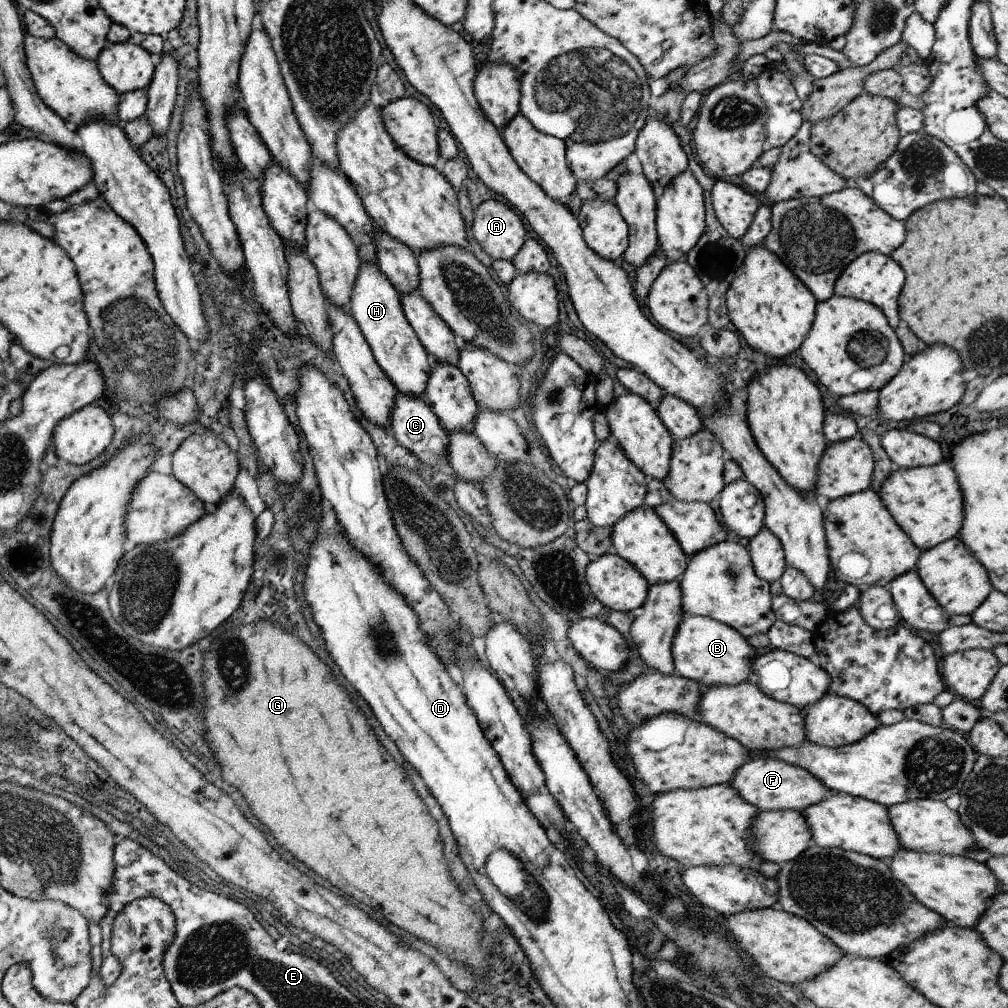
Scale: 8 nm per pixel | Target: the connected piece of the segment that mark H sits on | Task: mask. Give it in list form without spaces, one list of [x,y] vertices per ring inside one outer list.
[[[362,263],[353,298],[350,315],[359,325],[368,344],[371,345],[380,368],[395,384],[397,392],[408,397],[424,397],[434,362],[419,341],[418,335],[407,321],[403,311],[402,296],[374,263]]]

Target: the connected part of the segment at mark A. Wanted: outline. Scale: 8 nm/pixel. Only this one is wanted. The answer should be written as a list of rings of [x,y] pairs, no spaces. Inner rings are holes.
[[[492,198],[481,203],[475,213],[472,232],[474,232],[476,242],[493,259],[512,261],[526,240],[526,230],[518,214],[504,202]]]

